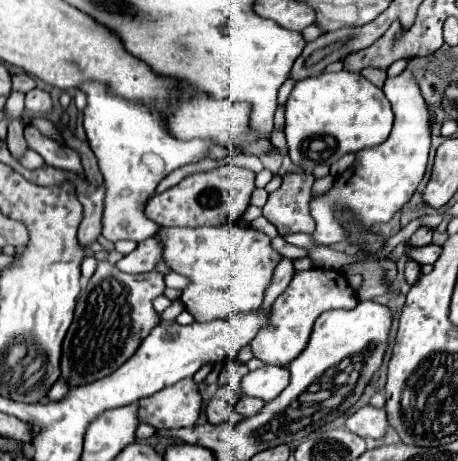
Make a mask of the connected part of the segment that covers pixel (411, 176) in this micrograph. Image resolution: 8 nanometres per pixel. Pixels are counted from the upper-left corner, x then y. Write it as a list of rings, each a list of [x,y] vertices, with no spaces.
[[[402,72],[396,78],[388,78],[382,90],[394,110],[394,128],[384,144],[356,152],[354,166],[335,179],[330,192],[312,198],[310,212],[312,218],[316,220],[314,240],[320,244],[330,246],[334,242],[344,240],[344,224],[336,220],[336,212],[340,212],[340,208],[352,208],[352,212],[356,212],[356,220],[360,220],[364,228],[390,222],[392,216],[410,202],[412,194],[416,192],[418,184],[424,178],[428,166],[430,130],[428,110],[420,94],[420,88],[410,72]]]

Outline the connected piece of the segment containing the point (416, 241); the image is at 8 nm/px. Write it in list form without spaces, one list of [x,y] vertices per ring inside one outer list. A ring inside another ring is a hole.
[[[420,226],[414,236],[408,240],[408,244],[414,244],[414,246],[424,246],[424,244],[430,244],[432,242],[432,234],[434,230],[432,228],[426,228],[426,226]]]

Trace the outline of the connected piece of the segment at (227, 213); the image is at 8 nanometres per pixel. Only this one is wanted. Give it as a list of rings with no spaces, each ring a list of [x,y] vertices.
[[[234,164],[220,166],[210,172],[200,172],[184,178],[170,190],[156,194],[146,204],[146,216],[158,226],[224,226],[236,224],[250,204],[250,196],[256,188],[256,174]]]

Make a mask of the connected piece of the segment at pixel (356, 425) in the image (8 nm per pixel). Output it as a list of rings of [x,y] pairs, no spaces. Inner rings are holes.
[[[364,406],[346,420],[346,428],[362,438],[384,438],[388,430],[386,412],[374,406]]]

